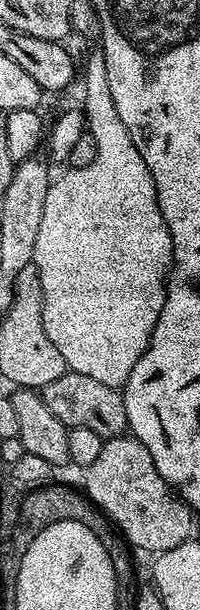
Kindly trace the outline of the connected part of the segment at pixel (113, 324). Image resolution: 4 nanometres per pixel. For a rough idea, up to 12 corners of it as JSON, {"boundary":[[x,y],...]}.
{"boundary":[[81,63],[97,157],[43,199],[43,324],[116,389],[167,296],[171,234],[109,89]]}

